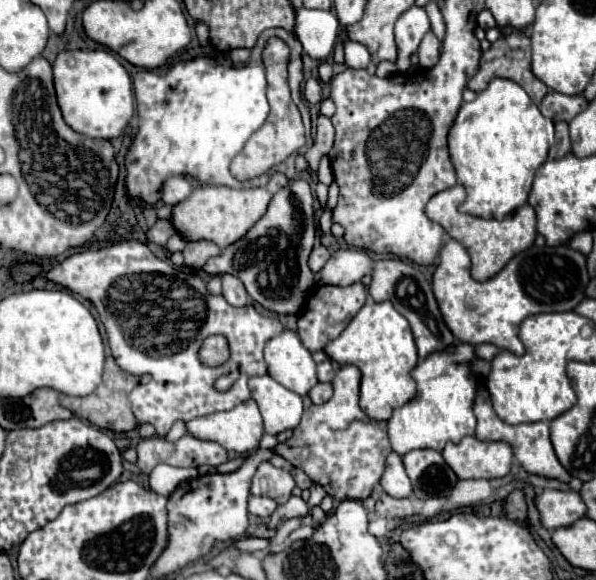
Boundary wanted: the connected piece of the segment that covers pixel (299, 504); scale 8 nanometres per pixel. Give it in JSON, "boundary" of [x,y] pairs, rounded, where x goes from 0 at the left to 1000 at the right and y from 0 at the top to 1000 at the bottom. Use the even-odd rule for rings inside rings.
{"boundary":[[[492,853],[478,869],[465,872],[461,886],[451,890],[451,910],[465,914],[478,897],[508,893],[508,890],[515,890],[515,869],[512,869],[512,862],[507,857]]]}

